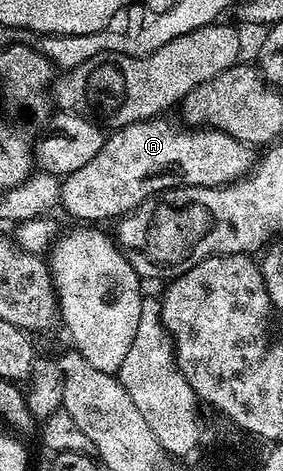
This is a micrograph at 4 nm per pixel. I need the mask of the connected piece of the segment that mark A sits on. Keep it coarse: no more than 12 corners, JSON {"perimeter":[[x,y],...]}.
{"perimeter":[[156,116],[112,129],[62,179],[103,224],[175,186],[226,186],[256,151]]}

